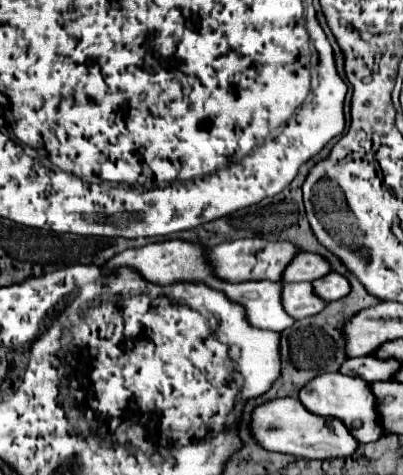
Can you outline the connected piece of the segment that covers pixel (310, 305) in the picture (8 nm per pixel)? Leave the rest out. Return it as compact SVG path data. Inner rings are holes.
M299 282L283 286L283 306L295 320L303 320L319 314L327 306L327 300L319 298L309 282Z

